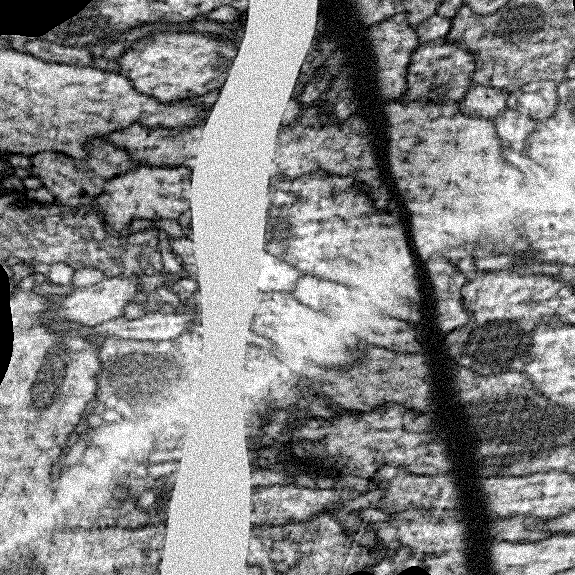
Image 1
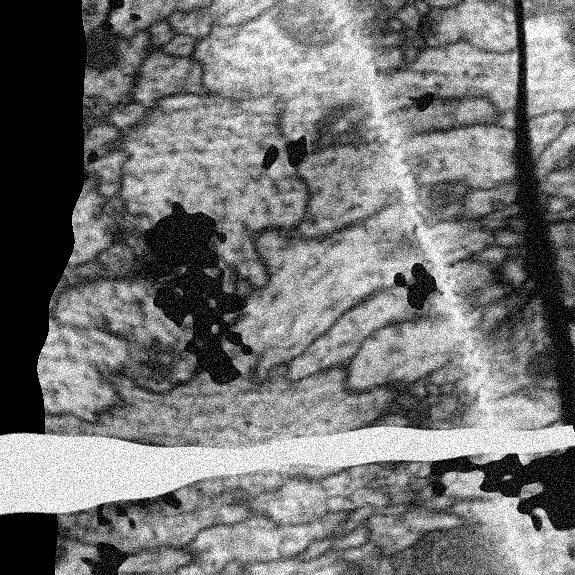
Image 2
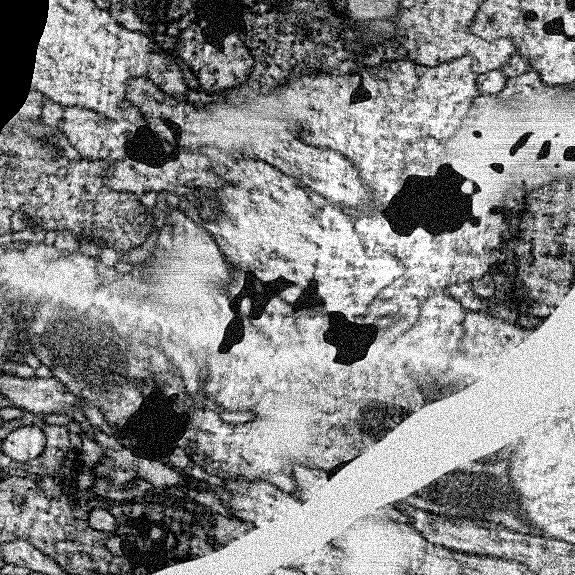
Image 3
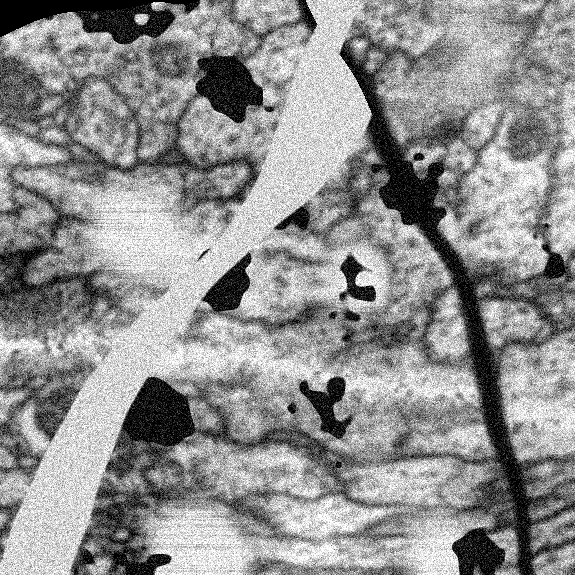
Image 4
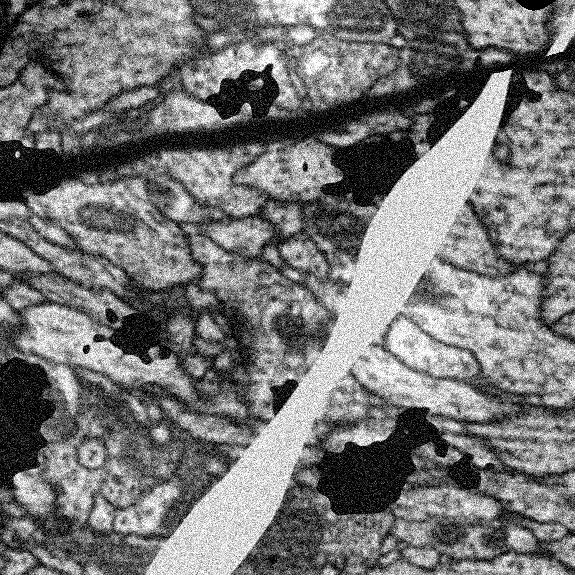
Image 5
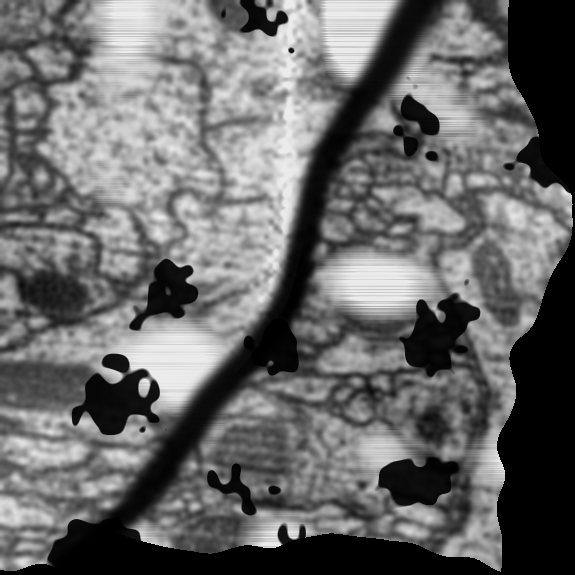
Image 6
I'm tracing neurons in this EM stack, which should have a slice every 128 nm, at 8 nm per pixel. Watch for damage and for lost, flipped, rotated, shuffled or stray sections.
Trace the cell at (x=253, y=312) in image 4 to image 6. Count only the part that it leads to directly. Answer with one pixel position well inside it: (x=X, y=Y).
(x=228, y=244)

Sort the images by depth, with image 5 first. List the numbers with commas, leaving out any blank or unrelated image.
5, 2, 6, 1, 3, 4

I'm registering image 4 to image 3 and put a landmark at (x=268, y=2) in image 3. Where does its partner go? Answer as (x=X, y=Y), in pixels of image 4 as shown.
(x=136, y=47)

